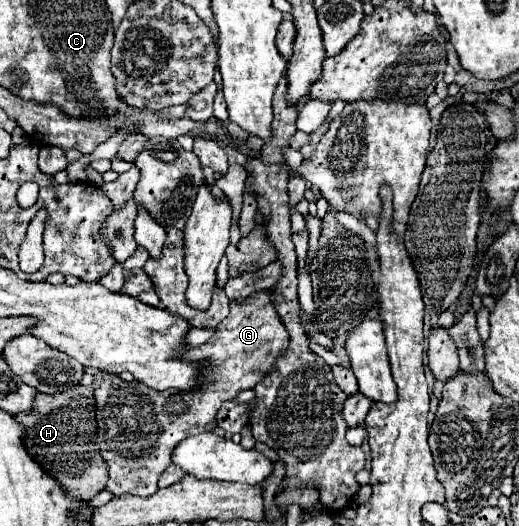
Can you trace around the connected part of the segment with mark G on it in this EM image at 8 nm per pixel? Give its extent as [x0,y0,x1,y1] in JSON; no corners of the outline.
[94,290,290,496]

